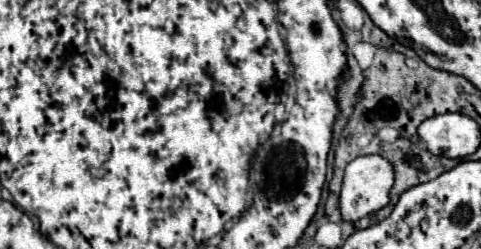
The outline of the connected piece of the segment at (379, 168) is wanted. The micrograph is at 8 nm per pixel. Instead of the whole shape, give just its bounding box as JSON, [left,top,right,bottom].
[340,155,394,221]

